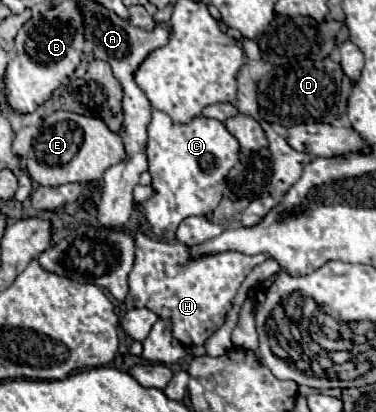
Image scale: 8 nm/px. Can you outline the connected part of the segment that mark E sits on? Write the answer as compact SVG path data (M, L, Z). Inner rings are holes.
M56 111L44 119L40 133L32 139L32 151L26 157L26 169L38 185L94 183L104 171L122 159L124 147L118 133L110 131L100 117L86 117L70 111Z

